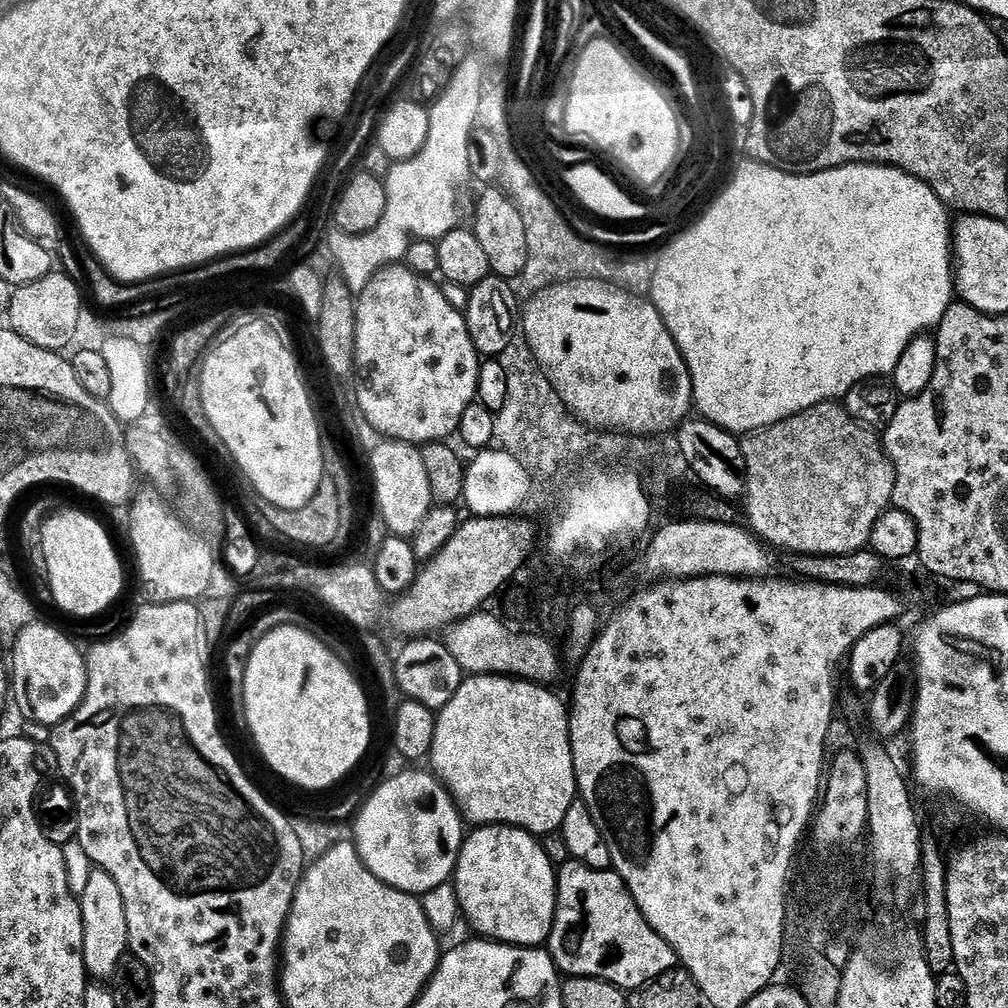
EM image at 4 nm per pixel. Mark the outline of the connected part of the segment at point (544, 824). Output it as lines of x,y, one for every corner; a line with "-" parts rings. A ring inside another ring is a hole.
469,675
458,686
458,690
454,694
454,698
450,698
450,702
446,702
446,706
439,709
436,718
436,733
434,734
434,742
432,743
432,751
430,753
431,767
434,770
444,770
440,777
441,780
450,778
449,784
456,786
458,795
455,799
464,798
466,806
468,800
474,802
476,796
476,804
480,802
480,806
492,808
492,814
496,814
494,818
494,826
511,826
514,828
523,828
525,832
531,832
537,838
545,838
551,832
559,833
564,826
564,819
570,810
572,804
577,803
578,789
576,786
576,771
574,770
574,758
572,757
572,734
568,729
569,709
552,693
553,689
548,686
541,686
538,683
529,682
524,679
517,679
505,675
-
504,738
512,738
512,744
504,744
500,740

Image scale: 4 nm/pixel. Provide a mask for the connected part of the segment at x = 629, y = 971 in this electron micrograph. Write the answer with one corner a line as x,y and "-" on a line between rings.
583,862
560,864
556,877
556,917
546,941
546,951
565,977
593,976
621,990
639,990
677,967
676,952
648,925
624,880
615,870
592,868

